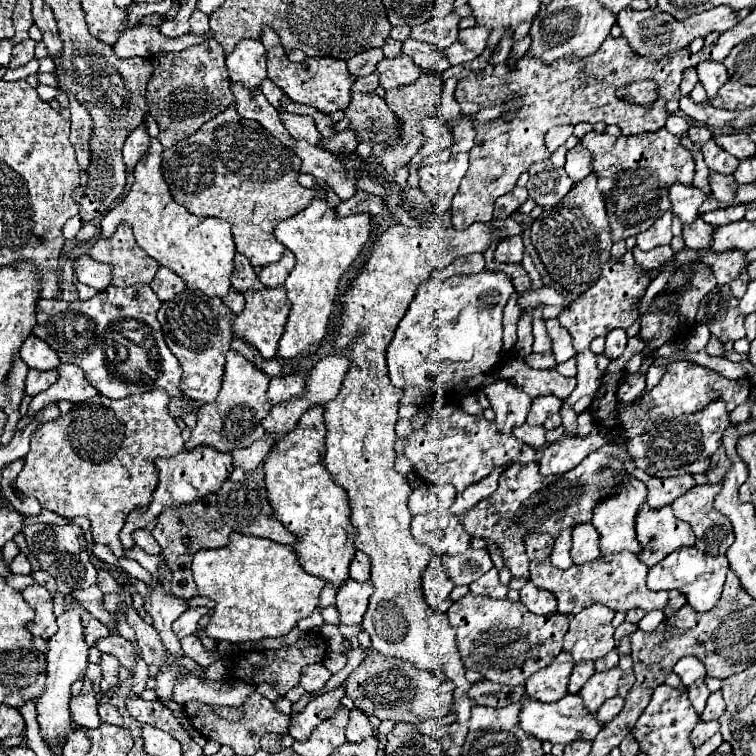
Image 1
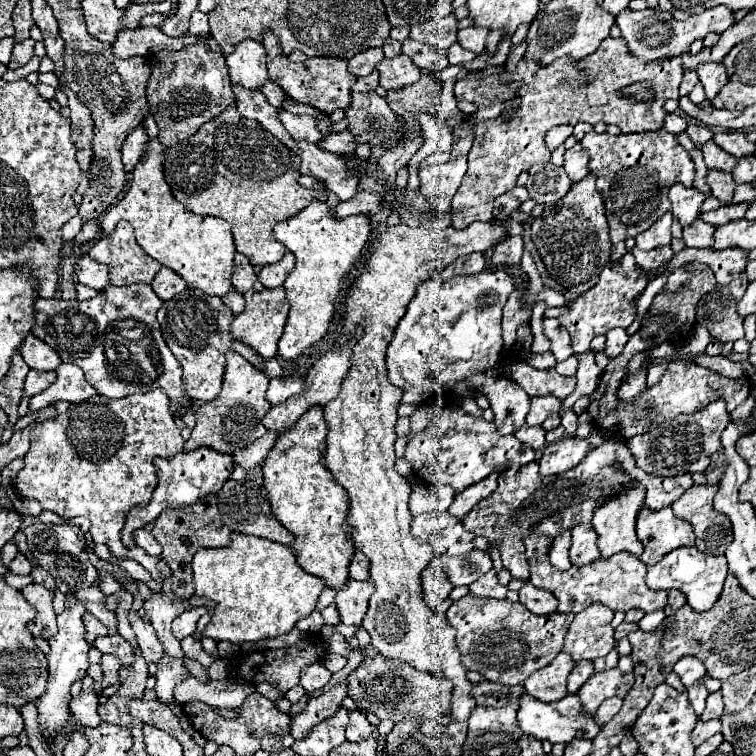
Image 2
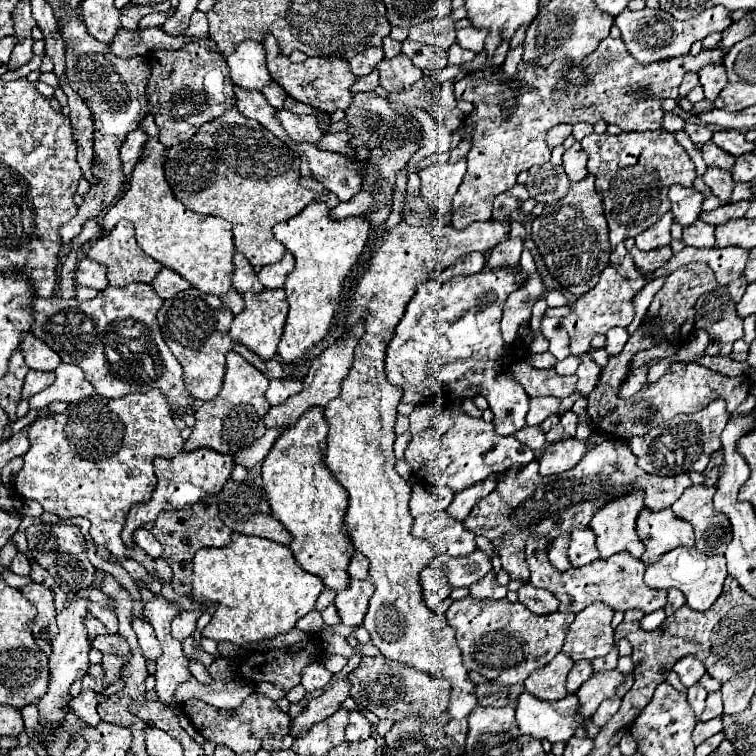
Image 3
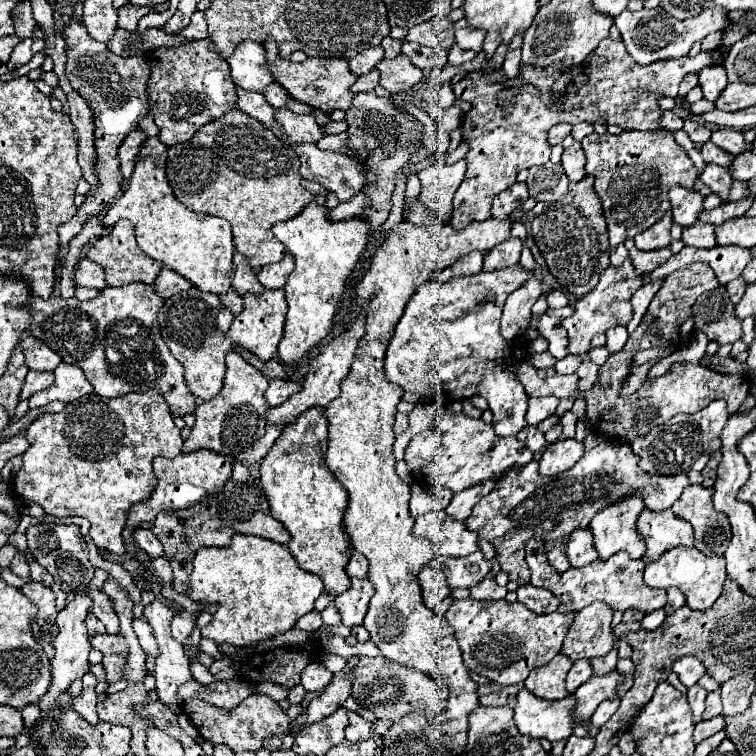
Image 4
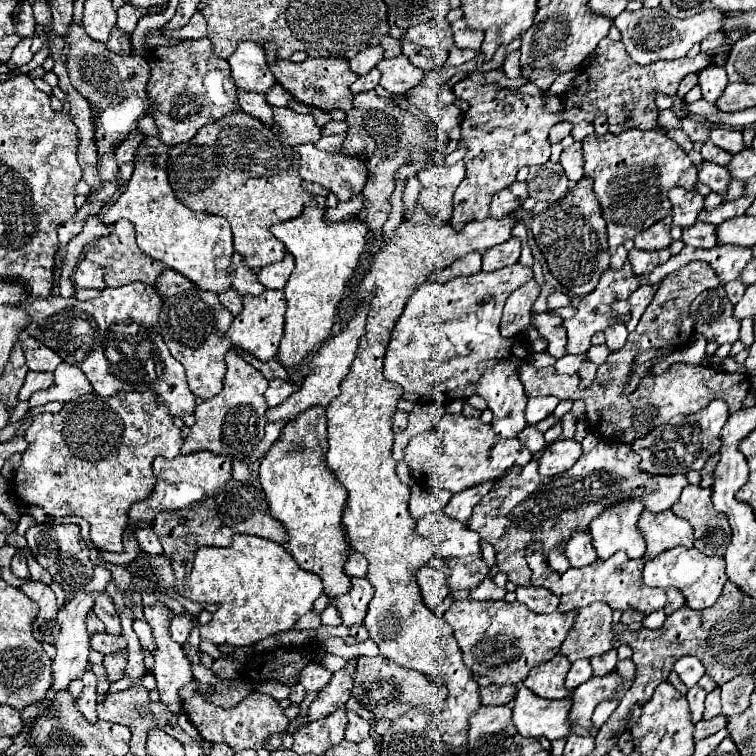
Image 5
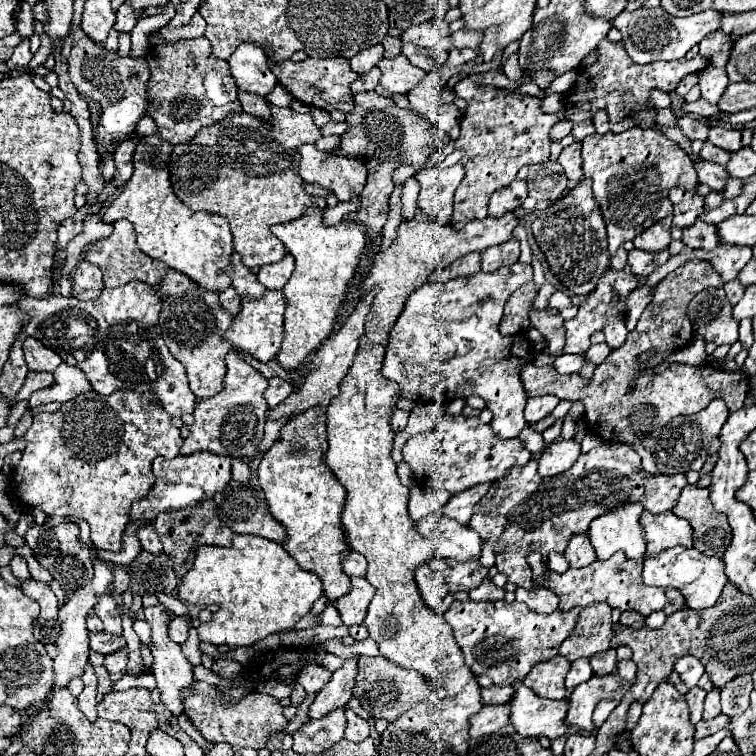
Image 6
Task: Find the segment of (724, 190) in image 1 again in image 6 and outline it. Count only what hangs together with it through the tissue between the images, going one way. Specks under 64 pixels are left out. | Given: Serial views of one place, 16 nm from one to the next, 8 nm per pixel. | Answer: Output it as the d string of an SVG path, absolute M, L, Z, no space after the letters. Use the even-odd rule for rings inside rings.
M700 158L694 162L694 168L696 168L698 180L702 184L708 184L712 190L718 190L718 192L724 190L724 180L728 178L728 172L724 170L724 166L718 166L718 164L712 164L712 162Z

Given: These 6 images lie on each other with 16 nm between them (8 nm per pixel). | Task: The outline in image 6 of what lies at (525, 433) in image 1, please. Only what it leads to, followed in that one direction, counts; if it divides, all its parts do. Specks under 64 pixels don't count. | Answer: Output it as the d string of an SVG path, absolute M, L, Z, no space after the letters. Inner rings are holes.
M530 426L518 436L520 438L520 442L528 448L528 452L532 452L532 454L538 454L538 452L542 452L544 450L544 440L542 440L542 434L540 432L536 432L536 430L532 430Z

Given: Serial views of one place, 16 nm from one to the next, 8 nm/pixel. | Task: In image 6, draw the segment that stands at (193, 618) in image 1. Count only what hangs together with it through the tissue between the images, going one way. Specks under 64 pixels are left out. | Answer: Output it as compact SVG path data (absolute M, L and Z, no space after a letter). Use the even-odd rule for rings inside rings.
M174 618L174 620L170 622L168 636L170 636L174 642L182 644L182 642L186 640L186 636L188 636L188 620L184 620L184 618Z

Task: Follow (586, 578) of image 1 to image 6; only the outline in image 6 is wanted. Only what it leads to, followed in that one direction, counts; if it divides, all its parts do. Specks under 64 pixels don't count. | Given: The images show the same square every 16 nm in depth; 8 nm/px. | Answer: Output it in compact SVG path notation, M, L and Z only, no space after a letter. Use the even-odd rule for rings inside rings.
M534 546L528 554L528 564L532 566L534 580L546 584L546 588L550 588L560 598L560 606L558 606L560 610L570 610L574 606L588 606L592 602L608 602L612 608L636 610L642 616L648 616L654 610L662 610L666 604L664 590L654 588L654 586L646 586L642 582L642 564L628 560L622 552L616 552L606 562L596 560L580 570L570 568L566 574L556 574L556 572L550 572L548 568L544 568L540 552Z

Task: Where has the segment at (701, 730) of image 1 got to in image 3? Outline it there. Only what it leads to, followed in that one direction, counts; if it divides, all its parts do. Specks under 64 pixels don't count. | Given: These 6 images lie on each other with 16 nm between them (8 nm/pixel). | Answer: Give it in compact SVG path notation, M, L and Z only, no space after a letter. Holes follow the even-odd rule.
M712 718L712 720L708 720L708 722L698 722L696 728L694 728L694 734L692 734L694 744L700 744L700 742L704 742L706 738L710 738L712 734L720 732L722 726L724 726L724 724L722 724L722 718Z

